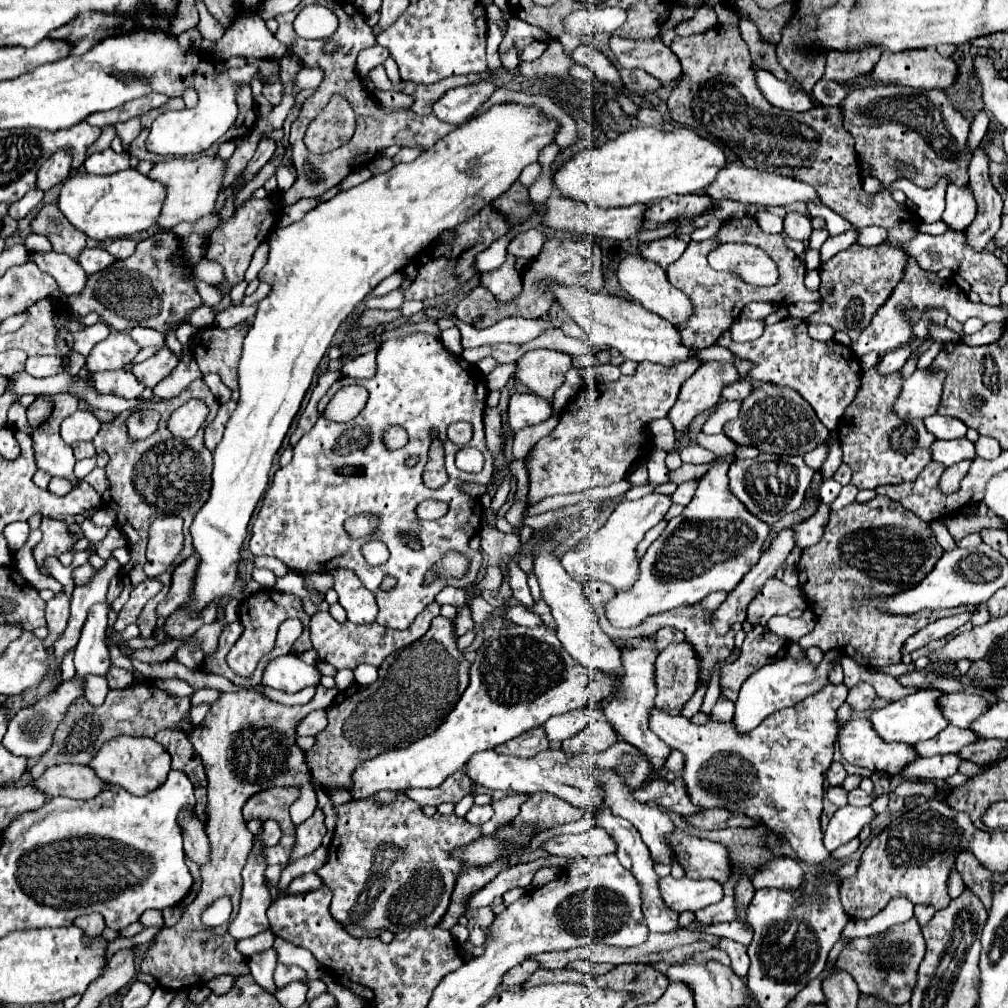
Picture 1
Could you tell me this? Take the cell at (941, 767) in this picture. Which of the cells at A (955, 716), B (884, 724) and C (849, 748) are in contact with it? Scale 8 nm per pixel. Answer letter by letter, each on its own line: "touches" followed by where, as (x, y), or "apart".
A: apart
B: apart
C: touches (909, 764)

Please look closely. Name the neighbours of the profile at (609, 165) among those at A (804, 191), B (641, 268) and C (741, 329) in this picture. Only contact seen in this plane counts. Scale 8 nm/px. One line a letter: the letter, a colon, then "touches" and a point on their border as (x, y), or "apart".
A: touches (716, 176)
B: apart
C: apart

